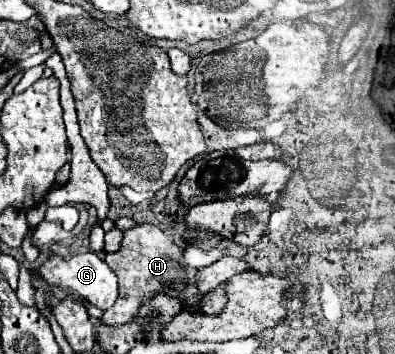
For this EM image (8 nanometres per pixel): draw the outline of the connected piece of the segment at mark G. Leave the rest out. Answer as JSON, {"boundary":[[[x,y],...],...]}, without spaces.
{"boundary":[[[80,253],[74,255],[70,259],[48,259],[38,267],[38,273],[42,275],[42,279],[50,285],[50,287],[62,287],[62,289],[70,289],[70,293],[80,299],[80,301],[88,301],[94,307],[106,311],[114,305],[116,297],[118,297],[118,283],[116,283],[116,275],[114,271],[104,263],[104,259],[100,259],[96,253]]]}

